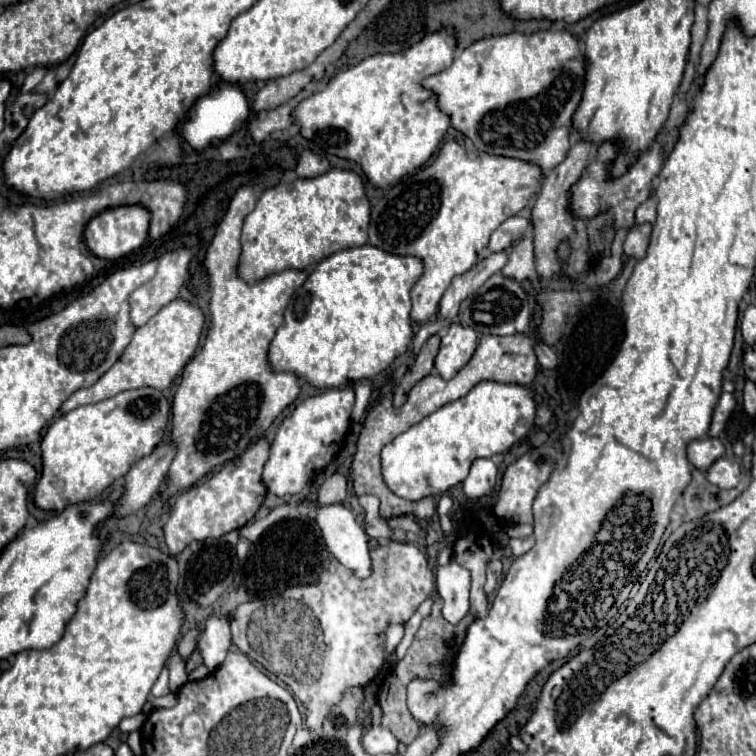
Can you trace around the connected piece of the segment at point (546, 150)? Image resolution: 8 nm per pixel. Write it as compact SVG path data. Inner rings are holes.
M567 29L537 31L537 33L531 33L531 35L513 31L513 33L507 33L507 35L487 37L487 39L481 39L481 41L475 41L473 45L469 45L467 49L463 49L455 57L455 61L453 61L451 67L443 69L441 73L435 73L435 75L427 77L423 81L423 87L427 87L427 89L431 89L431 91L435 91L439 95L439 109L451 117L451 125L457 131L461 131L463 135L467 135L479 151L493 153L493 155L503 155L503 157L517 157L517 159L523 159L523 161L531 161L531 163L537 163L543 171L549 171L557 163L561 163L565 159L567 151L569 151L569 137L573 133L573 113L577 111L577 107L581 103L583 87L585 87L585 69L587 69L587 59L579 51L579 41Z

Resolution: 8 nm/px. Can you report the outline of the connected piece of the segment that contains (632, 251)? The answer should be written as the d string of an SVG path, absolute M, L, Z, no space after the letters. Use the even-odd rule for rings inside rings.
M649 223L631 227L629 233L627 233L627 237L625 237L625 245L623 245L625 255L635 257L635 259L643 259L645 253L647 253L649 237L651 237L651 225Z

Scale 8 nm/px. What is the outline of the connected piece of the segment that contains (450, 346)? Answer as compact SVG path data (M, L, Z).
M453 323L441 337L441 347L435 357L435 369L443 379L451 379L461 371L477 349L477 333L469 327Z

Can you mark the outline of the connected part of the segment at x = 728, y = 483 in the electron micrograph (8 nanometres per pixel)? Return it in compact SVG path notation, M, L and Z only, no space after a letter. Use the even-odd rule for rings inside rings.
M721 457L705 471L705 477L719 489L733 489L741 479L741 465L733 459Z

